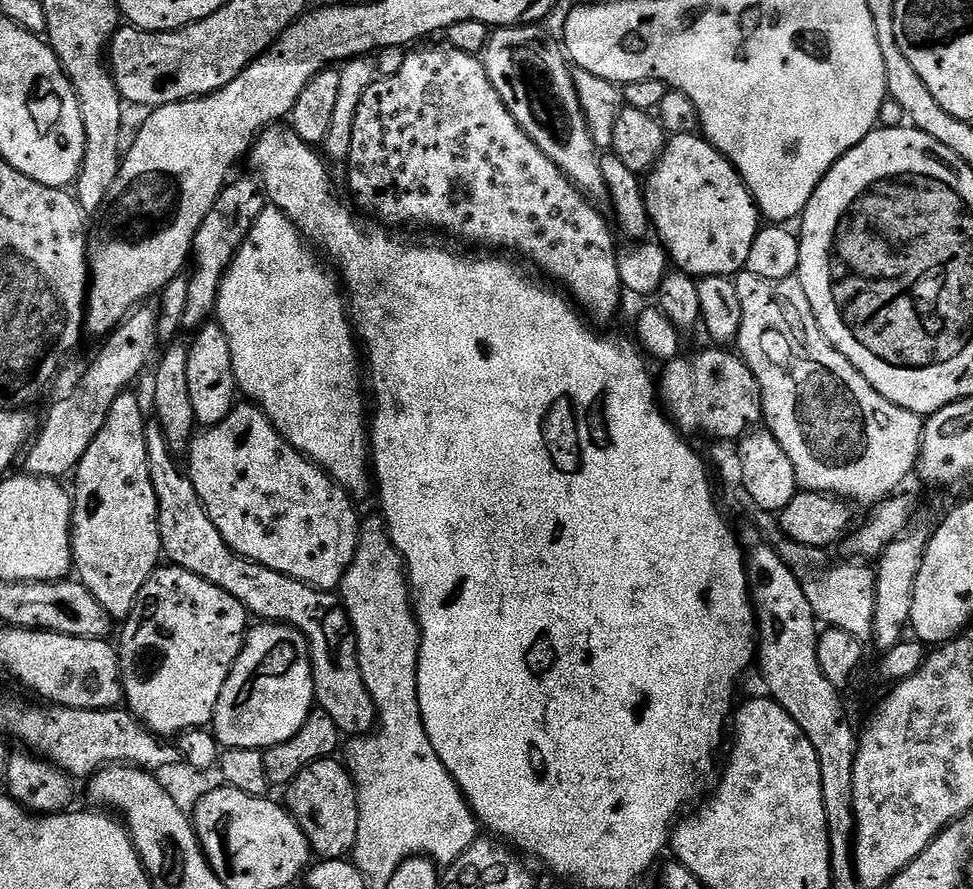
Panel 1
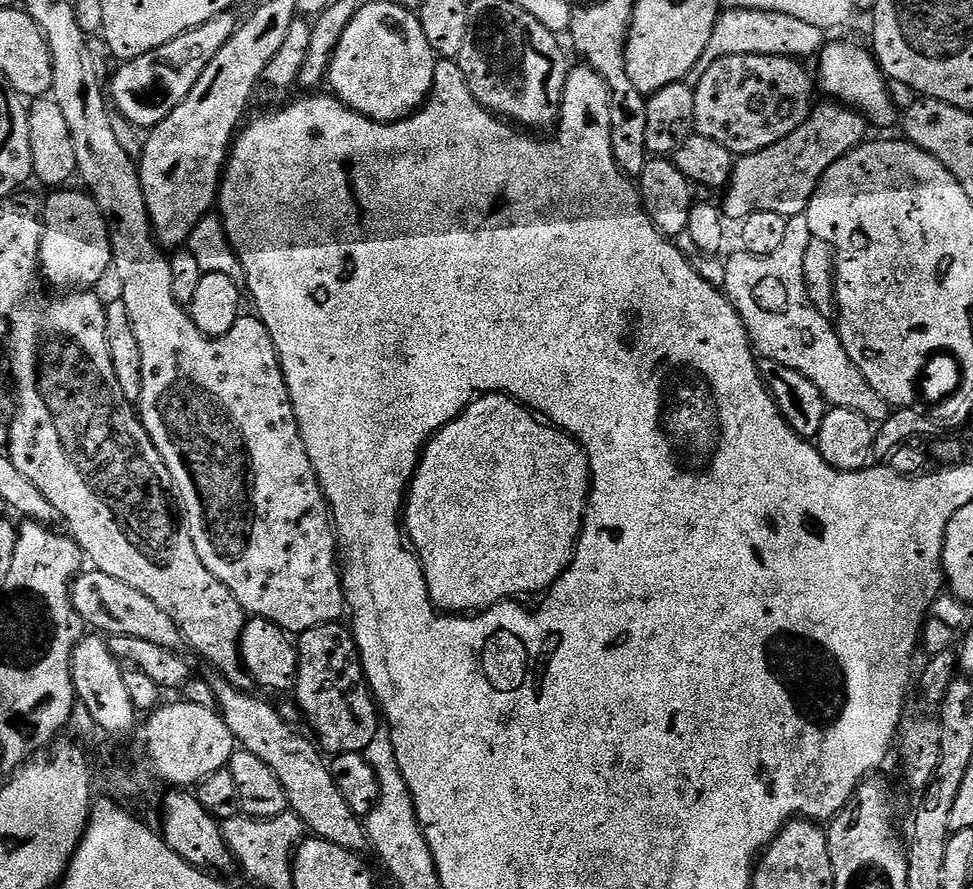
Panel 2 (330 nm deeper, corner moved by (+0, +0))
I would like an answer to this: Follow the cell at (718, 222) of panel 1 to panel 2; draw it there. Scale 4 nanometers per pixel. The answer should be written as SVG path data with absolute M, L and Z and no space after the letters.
M836 102L824 103L828 104L817 103L808 121L798 126L794 134L782 138L782 142L749 156L741 156L735 161L732 179L723 193L722 211L729 221L739 222L762 210L787 217L805 215L826 170L830 170L830 166L834 166L834 162L838 162L846 153L865 143L865 117L855 108Z

